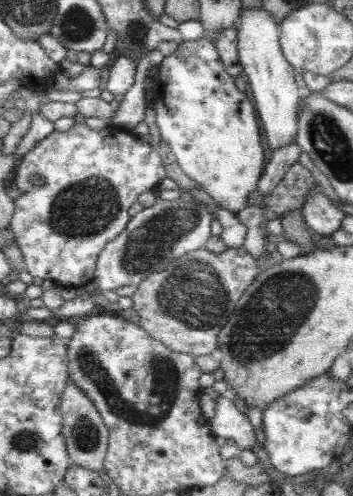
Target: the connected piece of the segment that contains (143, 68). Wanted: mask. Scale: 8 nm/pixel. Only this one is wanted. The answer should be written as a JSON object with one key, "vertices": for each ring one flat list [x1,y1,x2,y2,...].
{"vertices":[[153,50,149,56,137,61,137,72,135,72,135,84,123,94,115,115,111,117,111,127,127,130,132,133,139,122,145,120,147,109,144,81,149,69,161,64,164,56,161,52]]}

